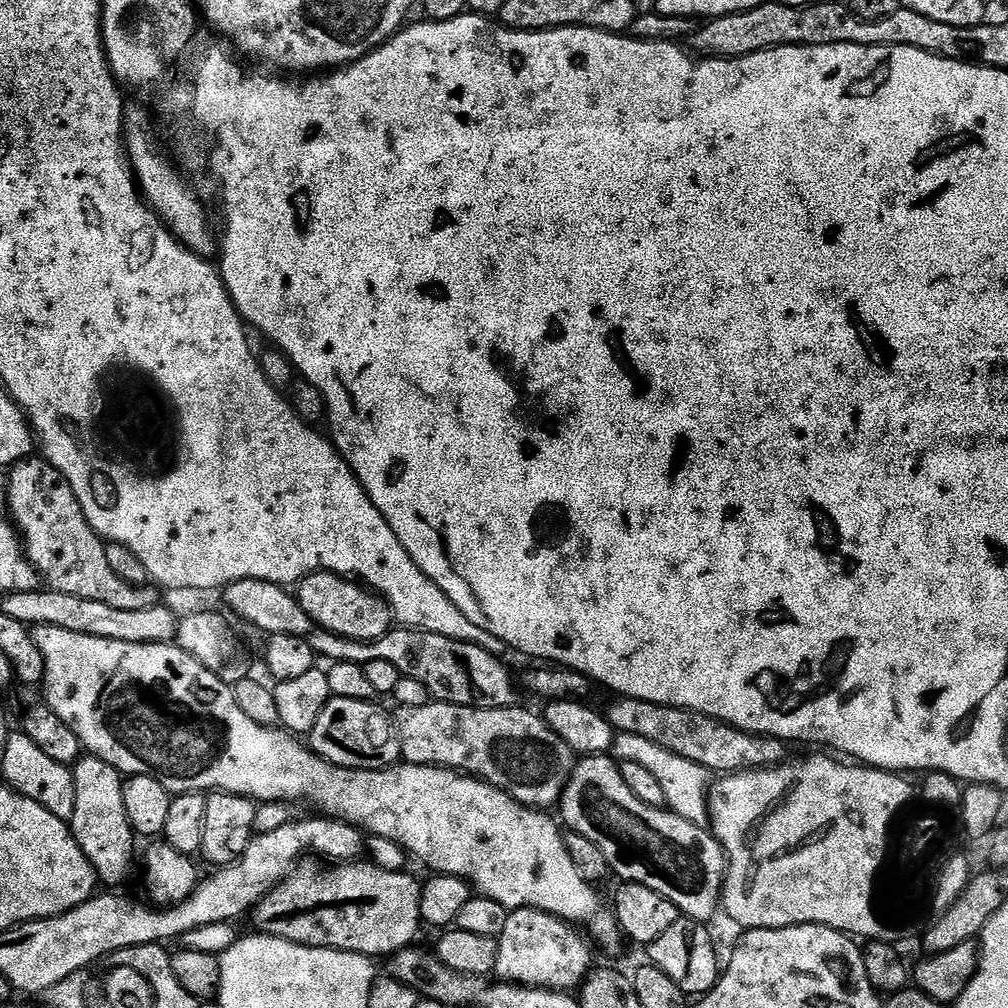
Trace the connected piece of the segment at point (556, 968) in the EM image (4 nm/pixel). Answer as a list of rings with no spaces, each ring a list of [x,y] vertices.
[[[518,908],[509,911],[498,948],[501,953],[528,952],[524,956],[524,972],[532,979],[529,981],[569,980],[570,983],[579,985],[592,971],[594,961],[591,946],[584,941],[582,933],[575,932],[572,928],[575,927],[569,921],[551,916],[539,908]]]

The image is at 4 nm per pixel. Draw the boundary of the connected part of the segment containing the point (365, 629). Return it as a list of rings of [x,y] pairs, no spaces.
[[[317,570],[299,581],[299,588],[298,599],[302,610],[323,631],[334,632],[337,636],[351,640],[371,642],[385,636],[393,627],[393,609],[375,591],[361,586],[355,579],[327,570]]]

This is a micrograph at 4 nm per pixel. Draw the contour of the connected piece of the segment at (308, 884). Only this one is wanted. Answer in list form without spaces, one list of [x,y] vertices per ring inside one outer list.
[[[305,858],[293,868],[290,875],[277,888],[265,896],[254,909],[256,924],[261,933],[283,936],[297,944],[310,944],[321,948],[338,948],[346,952],[361,952],[369,958],[391,957],[409,947],[422,929],[420,918],[421,881],[407,876],[407,871],[391,872],[379,868],[374,862],[321,862]]]

